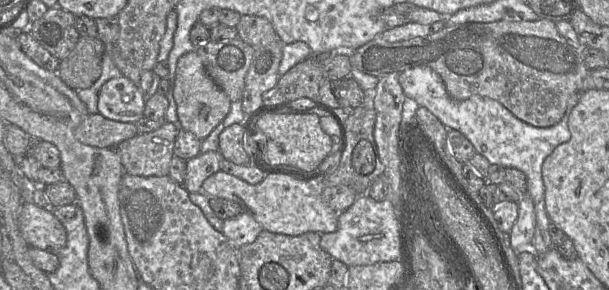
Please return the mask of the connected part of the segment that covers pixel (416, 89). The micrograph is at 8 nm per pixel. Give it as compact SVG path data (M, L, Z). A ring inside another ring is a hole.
M417 66L401 72L399 83L406 97L413 100L418 106L428 109L448 129L461 132L473 144L476 153L484 156L490 164L505 168L517 168L526 175L526 194L533 200L536 213L535 233L531 241L531 249L537 256L544 255L551 250L553 248L549 233L551 221L545 209L542 164L557 146L570 140L568 118L578 103L581 92L570 96L566 111L559 123L550 127L535 127L521 121L501 103L488 97L473 95L463 101L453 100L447 93L441 77L426 66Z

